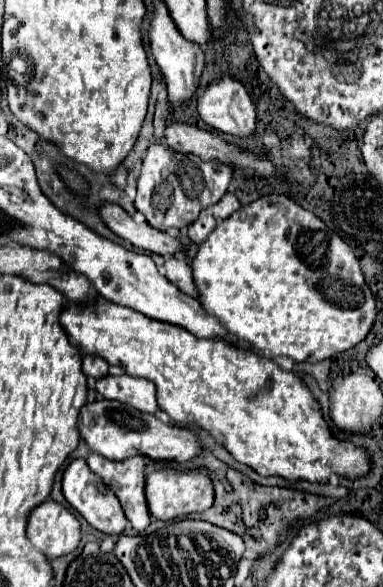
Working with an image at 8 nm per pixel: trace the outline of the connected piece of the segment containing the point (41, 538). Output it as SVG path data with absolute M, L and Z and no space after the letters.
M45 499L27 517L27 537L47 559L55 559L75 551L81 525L63 505Z

